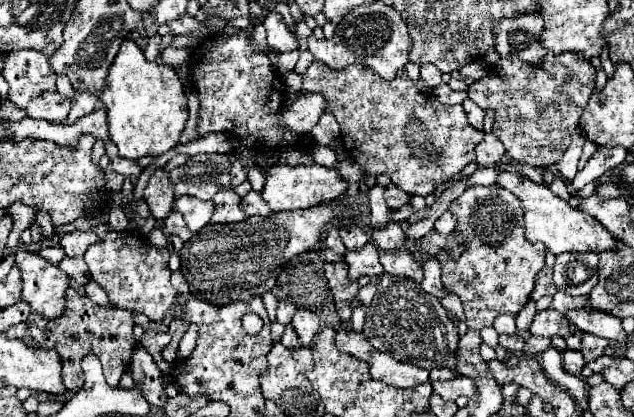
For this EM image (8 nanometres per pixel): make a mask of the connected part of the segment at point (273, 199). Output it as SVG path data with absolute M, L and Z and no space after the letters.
M277 164L277 166L267 168L265 172L265 186L263 186L261 196L273 212L281 212L281 210L305 210L323 202L331 202L343 196L345 190L347 190L347 182L339 178L335 168L323 168L319 164L309 164L309 166Z

